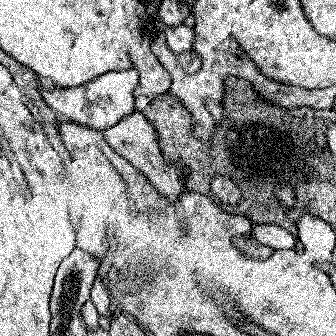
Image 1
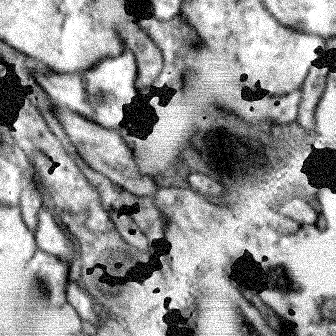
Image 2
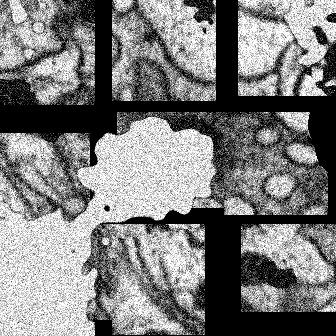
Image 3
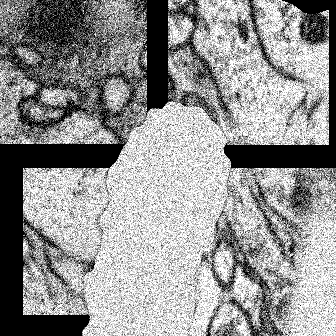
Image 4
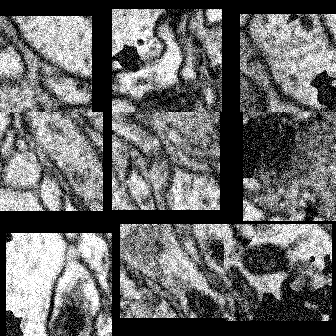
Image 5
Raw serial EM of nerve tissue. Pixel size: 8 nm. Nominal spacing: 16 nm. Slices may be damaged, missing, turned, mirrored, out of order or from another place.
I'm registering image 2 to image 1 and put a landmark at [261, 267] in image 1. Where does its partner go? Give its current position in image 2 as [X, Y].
[287, 242]

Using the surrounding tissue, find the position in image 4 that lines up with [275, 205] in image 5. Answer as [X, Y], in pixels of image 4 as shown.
[51, 77]

